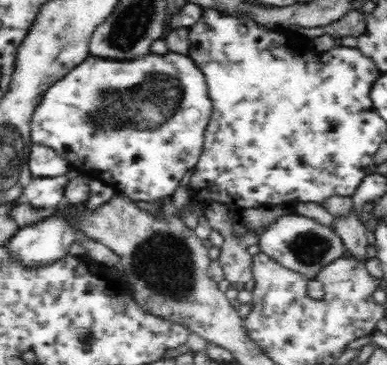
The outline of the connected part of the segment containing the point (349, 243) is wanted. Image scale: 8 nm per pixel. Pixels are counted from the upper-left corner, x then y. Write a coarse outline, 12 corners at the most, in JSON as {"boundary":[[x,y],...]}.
{"boundary":[[352,211],[334,219],[335,233],[353,259],[366,261],[371,236]]}

